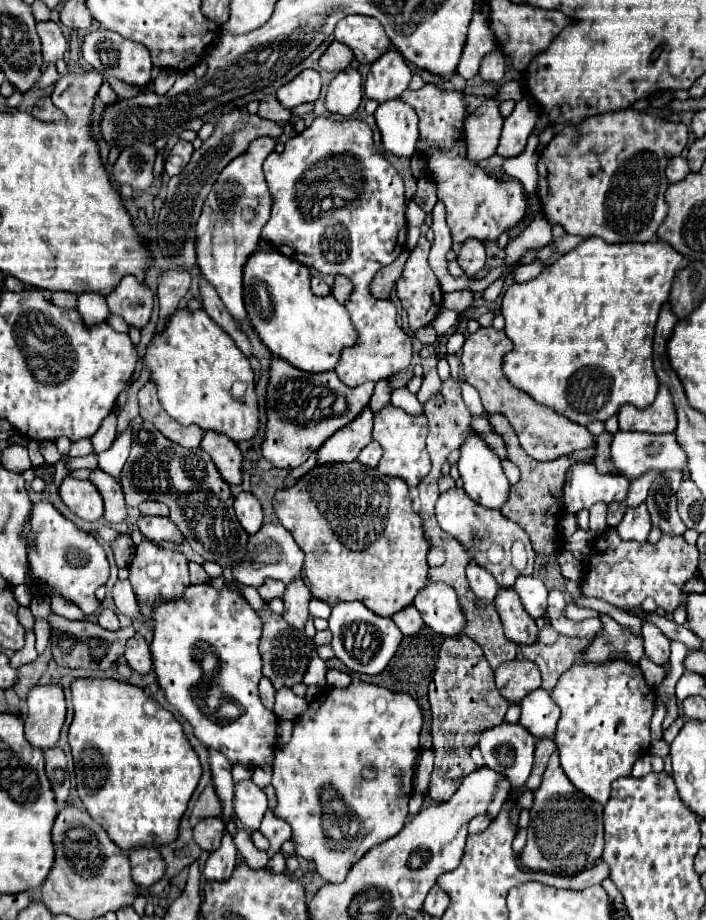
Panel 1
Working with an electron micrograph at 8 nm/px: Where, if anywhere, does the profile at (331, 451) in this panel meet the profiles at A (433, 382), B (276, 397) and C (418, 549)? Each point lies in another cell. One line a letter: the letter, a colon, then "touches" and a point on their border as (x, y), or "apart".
A: apart
B: touches (340, 428)
C: touches (336, 462)

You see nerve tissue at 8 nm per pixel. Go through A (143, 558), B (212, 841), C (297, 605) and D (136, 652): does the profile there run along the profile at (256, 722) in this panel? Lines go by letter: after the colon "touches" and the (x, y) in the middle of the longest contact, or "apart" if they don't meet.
A: touches (172, 597)
B: apart
C: apart
D: touches (151, 657)

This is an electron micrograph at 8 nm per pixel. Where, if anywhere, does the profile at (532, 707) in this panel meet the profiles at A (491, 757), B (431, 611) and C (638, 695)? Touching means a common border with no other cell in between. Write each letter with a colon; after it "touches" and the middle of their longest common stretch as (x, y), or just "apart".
A: touches (528, 730)
B: apart
C: touches (559, 713)

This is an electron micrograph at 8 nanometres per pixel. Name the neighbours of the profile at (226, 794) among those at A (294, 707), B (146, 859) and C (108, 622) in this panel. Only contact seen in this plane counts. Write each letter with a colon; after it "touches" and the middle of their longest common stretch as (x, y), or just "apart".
A: apart
B: apart
C: apart

